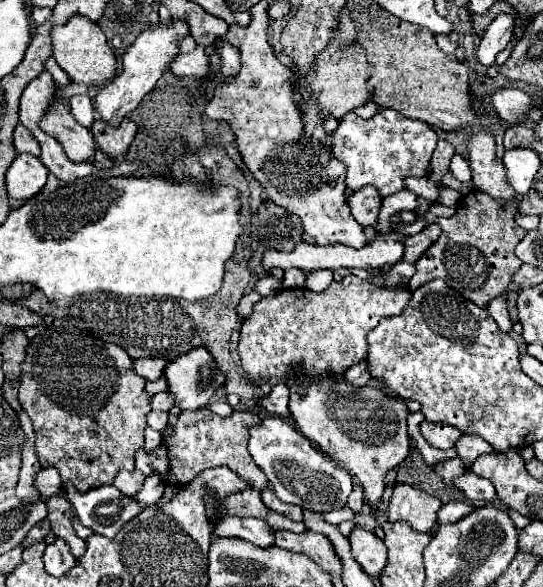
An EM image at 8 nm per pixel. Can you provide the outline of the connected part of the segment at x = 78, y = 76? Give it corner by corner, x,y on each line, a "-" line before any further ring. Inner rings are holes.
73,16
63,26
53,26
53,58
77,84
85,86
105,86
117,74
117,60
107,44
105,32
91,20
83,16

